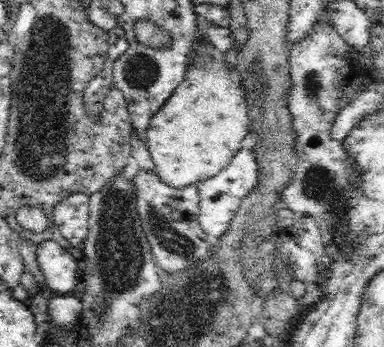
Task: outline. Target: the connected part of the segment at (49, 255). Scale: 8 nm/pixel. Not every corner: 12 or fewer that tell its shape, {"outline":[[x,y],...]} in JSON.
{"outline":[[55,240],[37,244],[37,261],[50,294],[81,282],[78,260]]}

